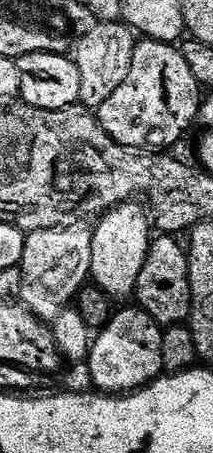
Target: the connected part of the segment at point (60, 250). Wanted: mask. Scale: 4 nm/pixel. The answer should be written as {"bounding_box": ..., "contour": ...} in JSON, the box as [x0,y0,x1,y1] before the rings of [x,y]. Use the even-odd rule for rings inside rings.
{"bounding_box":[19,225,93,324],"contour":[[[82,225],[65,226],[62,230],[33,230],[25,237],[25,252],[19,266],[21,272],[22,305],[50,324],[61,311],[76,301],[77,295],[88,285],[93,264],[92,231]]]}

